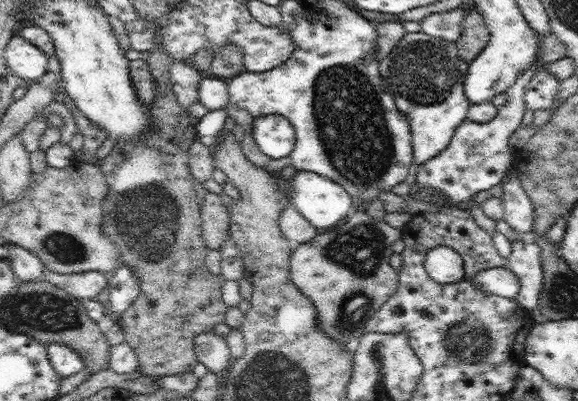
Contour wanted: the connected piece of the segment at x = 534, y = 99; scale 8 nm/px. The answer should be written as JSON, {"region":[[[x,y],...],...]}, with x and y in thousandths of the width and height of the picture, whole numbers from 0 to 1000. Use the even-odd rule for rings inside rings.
{"region":[[[927,175],[910,217],[907,259],[910,269],[931,274],[962,274],[965,267],[965,212],[969,202],[945,175]]]}

